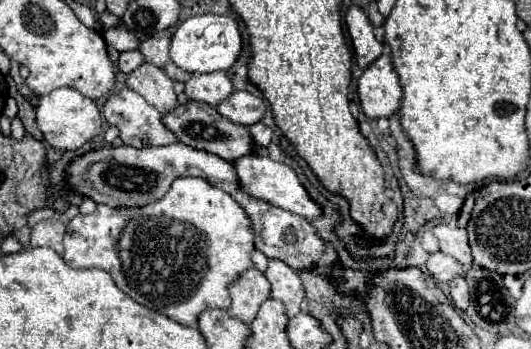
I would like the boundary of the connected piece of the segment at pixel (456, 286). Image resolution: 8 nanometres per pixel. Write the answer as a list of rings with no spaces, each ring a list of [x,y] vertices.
[[[456,277],[450,281],[450,297],[458,309],[466,311],[468,303],[470,303],[470,295],[468,295],[468,285],[466,285],[464,277]]]

